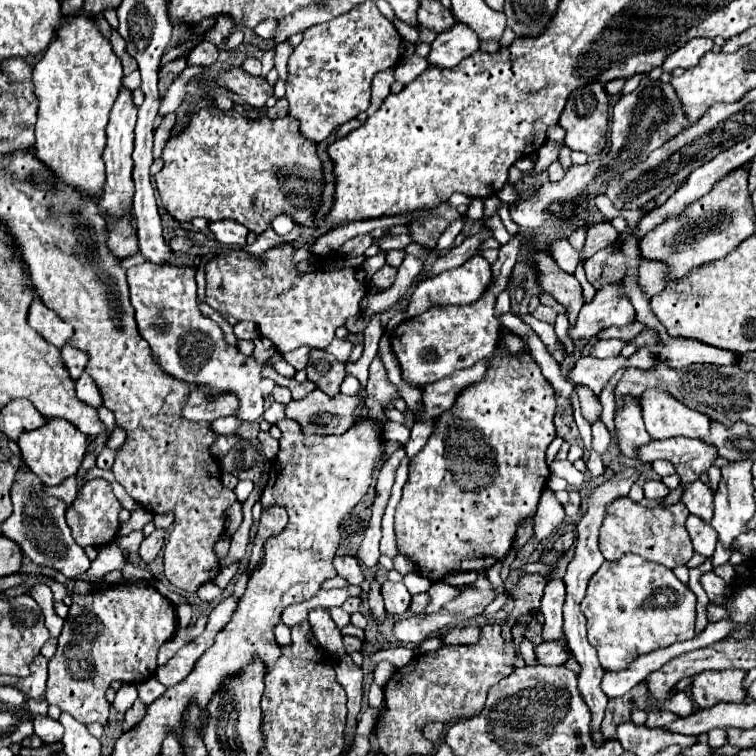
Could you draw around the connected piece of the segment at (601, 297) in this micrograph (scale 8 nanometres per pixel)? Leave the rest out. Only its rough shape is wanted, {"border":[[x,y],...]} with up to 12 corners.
{"border":[[623,280],[602,286],[582,306],[570,340],[631,323]]}

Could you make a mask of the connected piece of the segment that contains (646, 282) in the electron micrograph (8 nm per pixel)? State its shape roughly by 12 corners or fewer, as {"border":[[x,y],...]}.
{"border":[[644,258],[638,284],[649,297],[669,283],[665,263]]}

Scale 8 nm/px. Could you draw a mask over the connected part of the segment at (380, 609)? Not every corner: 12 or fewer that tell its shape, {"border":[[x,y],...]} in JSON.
{"border":[[372,582],[368,592],[370,612],[378,622],[386,620],[380,584]]}

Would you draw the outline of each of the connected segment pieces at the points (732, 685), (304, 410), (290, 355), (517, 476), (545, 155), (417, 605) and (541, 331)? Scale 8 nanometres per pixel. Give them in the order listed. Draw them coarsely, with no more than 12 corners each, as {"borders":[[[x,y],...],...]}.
{"borders":[[[708,670],[694,676],[692,702],[710,708],[742,702],[746,672]],[[314,390],[286,406],[304,434],[342,434],[359,396]],[[308,346],[286,352],[284,360],[296,370],[308,362]],[[496,358],[410,462],[398,550],[488,570],[536,514],[554,388]],[[552,140],[540,148],[532,174],[546,170],[558,158],[564,142]],[[426,592],[412,596],[410,610],[420,614],[426,610],[430,596]],[[518,315],[544,342],[558,364],[565,359],[554,326],[531,316]]]}

